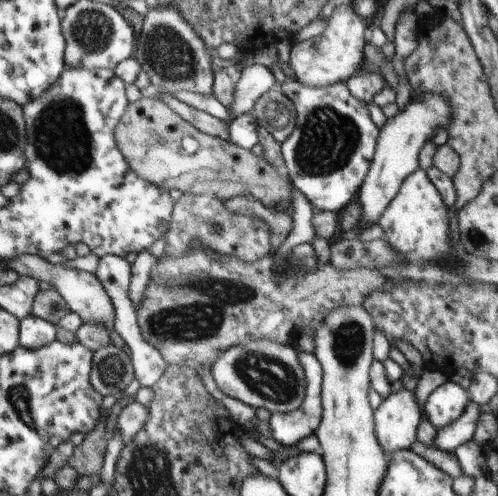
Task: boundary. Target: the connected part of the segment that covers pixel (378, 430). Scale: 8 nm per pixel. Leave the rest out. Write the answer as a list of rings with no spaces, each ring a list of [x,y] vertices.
[[[402,389],[391,393],[375,410],[375,436],[381,450],[388,456],[394,452],[411,449],[417,440],[420,408],[413,392]]]

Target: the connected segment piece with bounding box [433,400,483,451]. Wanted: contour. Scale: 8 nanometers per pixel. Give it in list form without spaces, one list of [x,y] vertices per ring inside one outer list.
[[[470,400],[464,413],[451,424],[437,429],[433,446],[442,451],[454,451],[458,446],[472,440],[482,408]]]

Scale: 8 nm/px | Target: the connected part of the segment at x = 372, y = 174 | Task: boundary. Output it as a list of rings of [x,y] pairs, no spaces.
[[[420,91],[418,94],[421,96],[420,99],[410,100],[405,110],[399,111],[396,116],[388,119],[384,127],[379,130],[374,157],[359,192],[354,198],[362,207],[362,216],[354,227],[358,231],[368,224],[378,224],[384,210],[396,197],[406,176],[419,168],[418,155],[422,146],[431,140],[436,128],[442,126],[446,129],[451,123],[450,106],[441,95]]]

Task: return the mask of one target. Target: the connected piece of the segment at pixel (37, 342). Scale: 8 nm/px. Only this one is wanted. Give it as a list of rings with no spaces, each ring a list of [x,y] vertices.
[[[26,316],[19,321],[19,346],[26,349],[38,349],[57,341],[57,328],[53,323]]]

